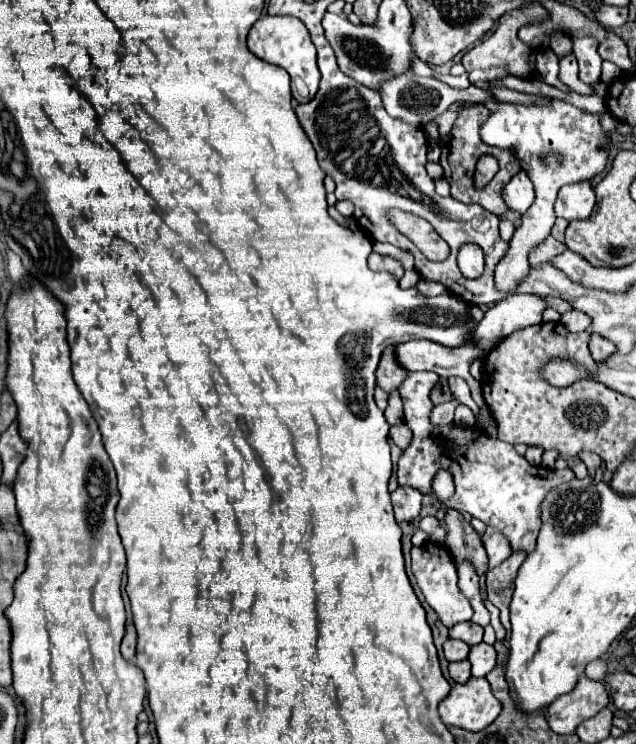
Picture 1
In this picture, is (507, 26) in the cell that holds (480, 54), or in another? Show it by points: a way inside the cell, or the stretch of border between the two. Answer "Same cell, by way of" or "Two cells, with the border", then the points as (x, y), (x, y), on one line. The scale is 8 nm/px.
Same cell, by way of (496, 41)

